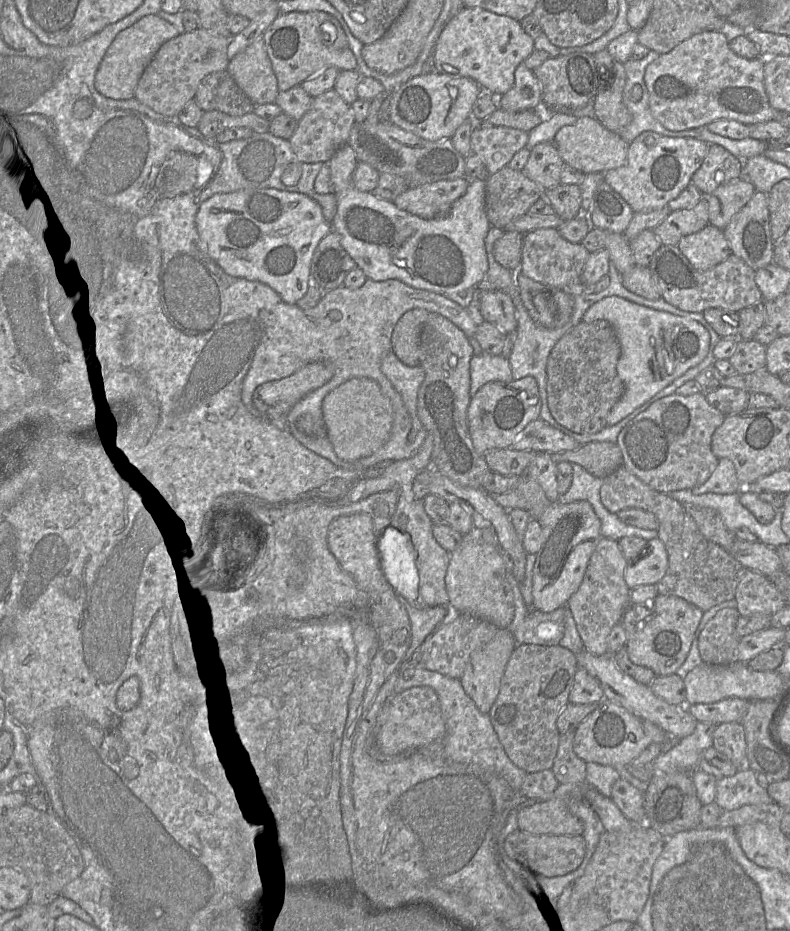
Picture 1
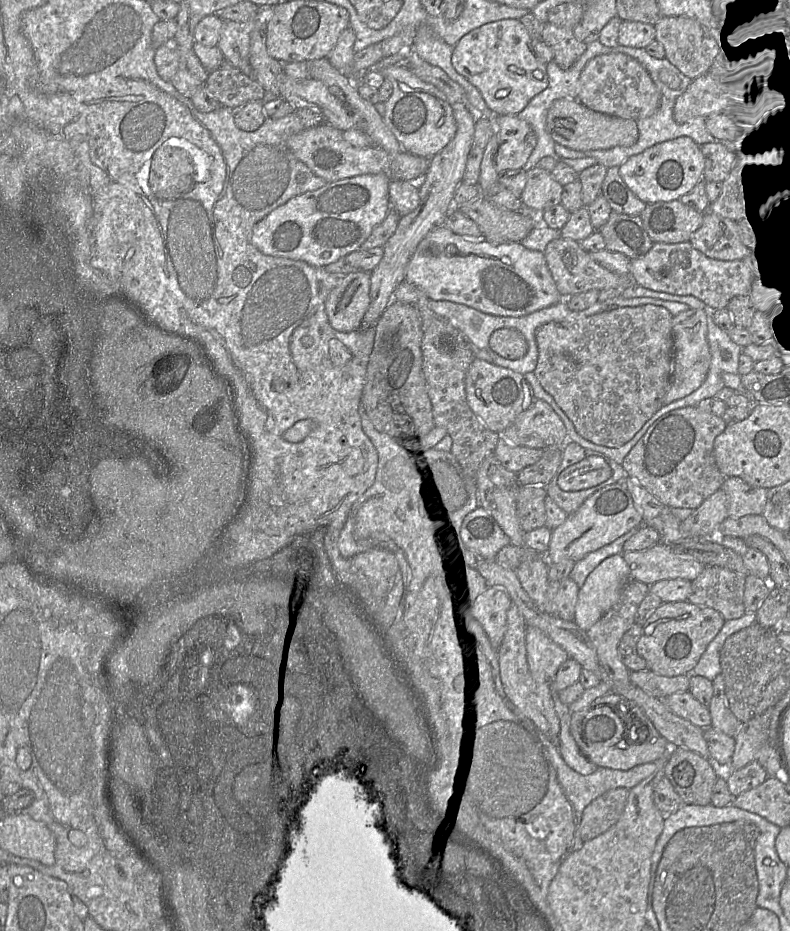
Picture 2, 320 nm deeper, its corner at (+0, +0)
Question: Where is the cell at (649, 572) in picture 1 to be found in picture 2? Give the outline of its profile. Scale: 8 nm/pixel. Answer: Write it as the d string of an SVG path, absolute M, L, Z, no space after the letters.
M662 540L645 550L623 551L622 555L630 567L631 578L648 585L663 579L692 581L705 568L694 557L675 552Z

